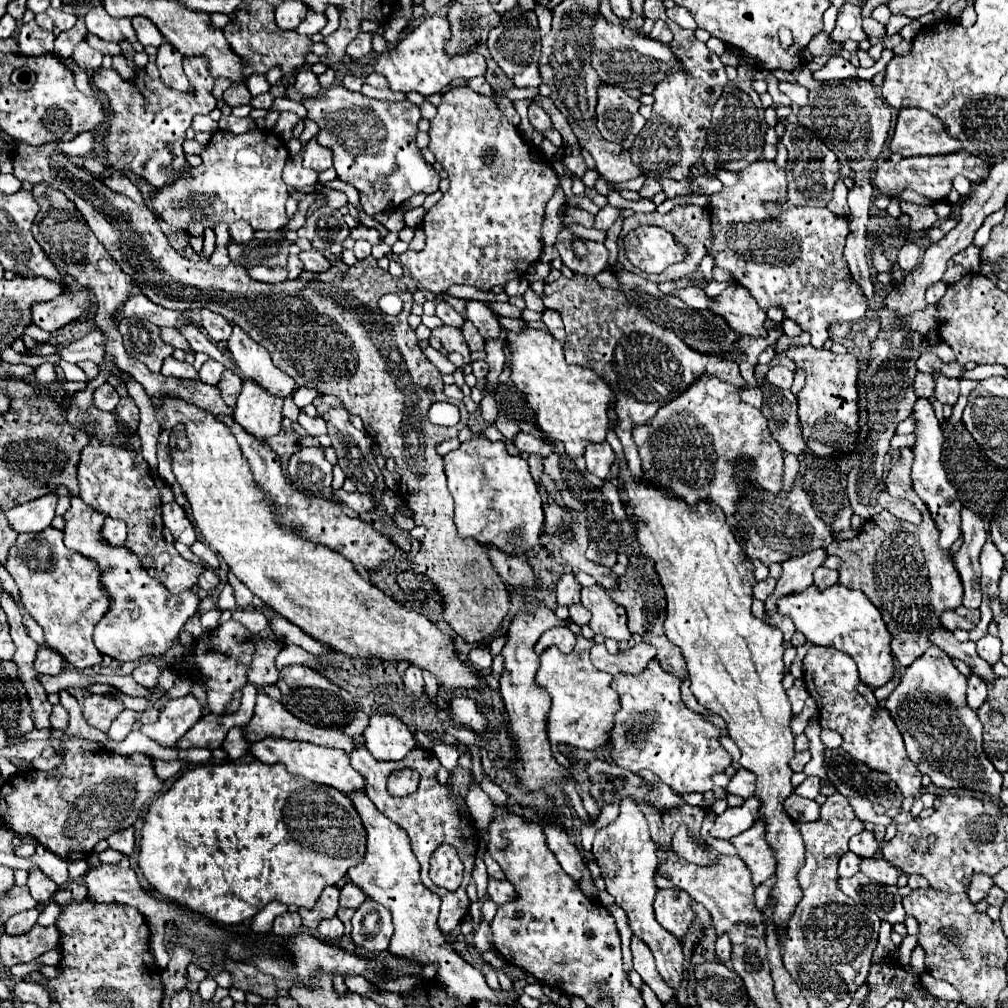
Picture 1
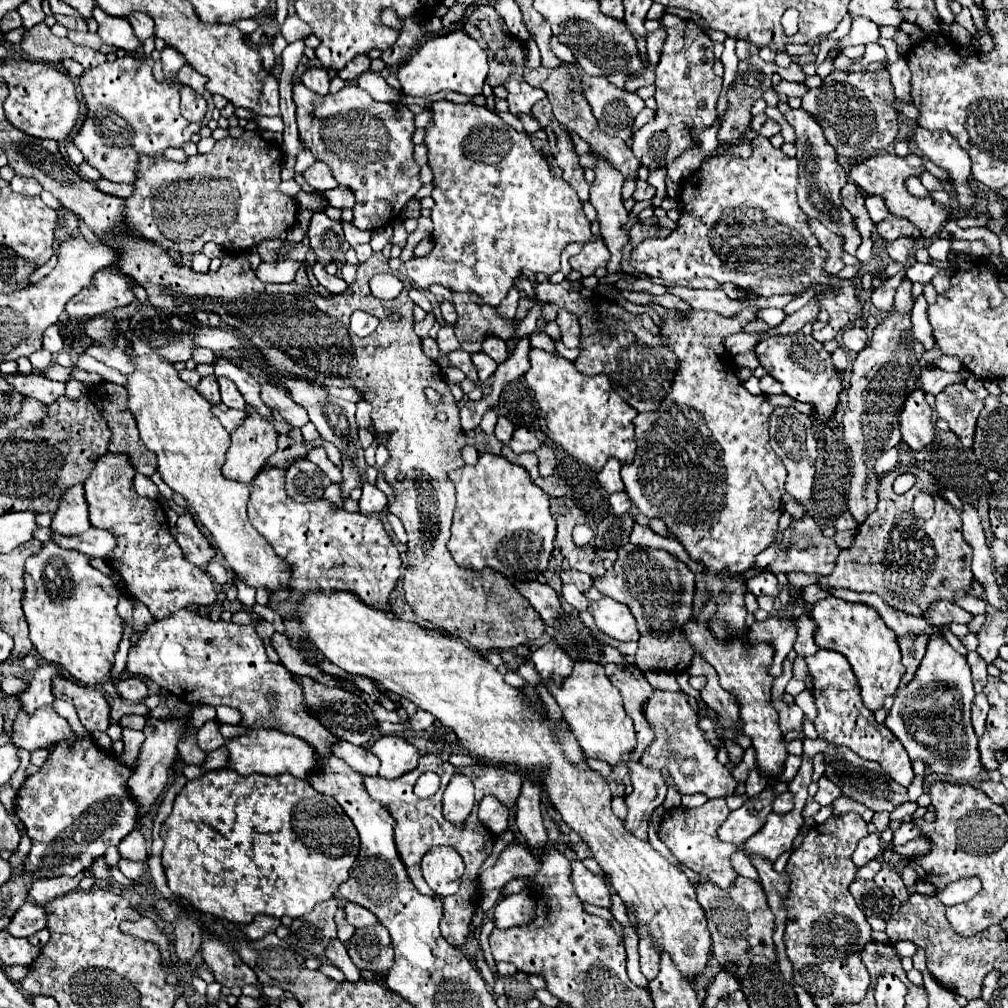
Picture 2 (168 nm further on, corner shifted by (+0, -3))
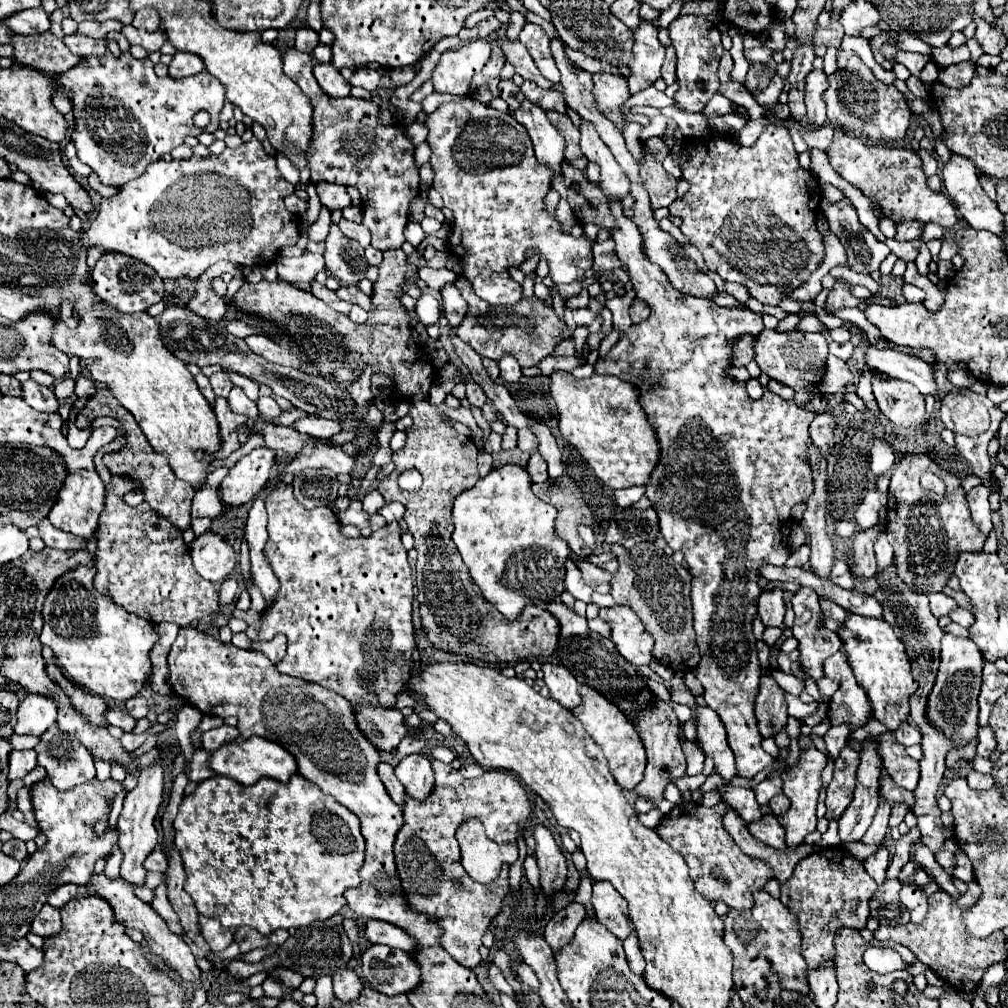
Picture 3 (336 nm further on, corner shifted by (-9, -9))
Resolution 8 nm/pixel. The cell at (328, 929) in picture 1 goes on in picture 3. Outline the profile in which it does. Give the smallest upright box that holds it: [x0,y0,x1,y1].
[334,969,364,1001]

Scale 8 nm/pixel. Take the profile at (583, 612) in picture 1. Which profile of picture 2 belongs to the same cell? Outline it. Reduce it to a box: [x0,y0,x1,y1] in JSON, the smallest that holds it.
[563,585,587,611]

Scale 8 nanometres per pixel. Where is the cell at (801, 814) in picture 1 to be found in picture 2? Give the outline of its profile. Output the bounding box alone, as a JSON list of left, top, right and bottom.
[773,791,793,815]

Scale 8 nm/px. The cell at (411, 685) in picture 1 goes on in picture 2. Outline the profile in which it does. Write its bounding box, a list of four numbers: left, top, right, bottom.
[409,709,433,731]

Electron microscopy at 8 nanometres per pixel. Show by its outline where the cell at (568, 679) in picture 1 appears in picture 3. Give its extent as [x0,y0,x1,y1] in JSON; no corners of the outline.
[572,685,646,791]

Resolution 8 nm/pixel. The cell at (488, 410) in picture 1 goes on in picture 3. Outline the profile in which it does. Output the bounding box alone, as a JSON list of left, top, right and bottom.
[526,453,548,483]

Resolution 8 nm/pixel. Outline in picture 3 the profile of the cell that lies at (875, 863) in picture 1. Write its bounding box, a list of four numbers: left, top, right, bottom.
[900,885,928,923]

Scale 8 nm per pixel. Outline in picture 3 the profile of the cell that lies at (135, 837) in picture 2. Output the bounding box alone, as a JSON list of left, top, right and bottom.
[144,849,168,873]

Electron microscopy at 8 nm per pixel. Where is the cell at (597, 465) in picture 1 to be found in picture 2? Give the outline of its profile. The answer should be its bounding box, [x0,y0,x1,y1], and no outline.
[597,459,623,493]

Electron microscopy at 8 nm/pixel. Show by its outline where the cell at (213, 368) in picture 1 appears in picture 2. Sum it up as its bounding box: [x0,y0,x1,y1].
[195,375,221,403]

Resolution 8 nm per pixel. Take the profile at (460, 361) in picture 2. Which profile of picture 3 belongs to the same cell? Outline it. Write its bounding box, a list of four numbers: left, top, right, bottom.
[466,381,486,407]

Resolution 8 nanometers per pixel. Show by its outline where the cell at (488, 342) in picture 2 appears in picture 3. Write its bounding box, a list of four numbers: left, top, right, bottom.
[498,357,522,383]

